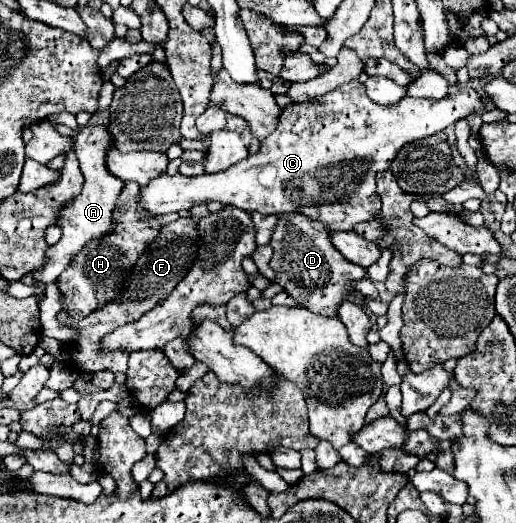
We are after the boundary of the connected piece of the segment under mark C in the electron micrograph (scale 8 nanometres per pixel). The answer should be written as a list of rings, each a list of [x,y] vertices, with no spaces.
[[[354,79],[322,97],[286,105],[276,131],[262,141],[256,155],[212,175],[184,177],[180,173],[162,173],[146,187],[140,187],[138,201],[150,215],[192,209],[208,201],[220,201],[248,213],[258,211],[264,215],[302,211],[302,215],[318,219],[330,231],[352,231],[356,223],[370,221],[380,213],[376,175],[390,167],[408,141],[444,131],[448,125],[472,113],[484,113],[484,107],[486,99],[468,87],[438,101],[404,97],[392,107],[382,107],[370,101],[360,79]]]

